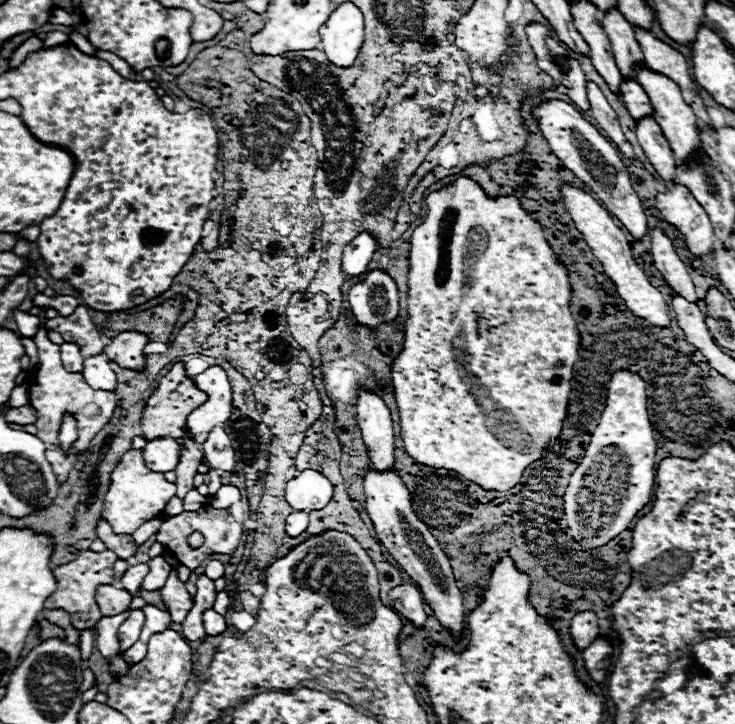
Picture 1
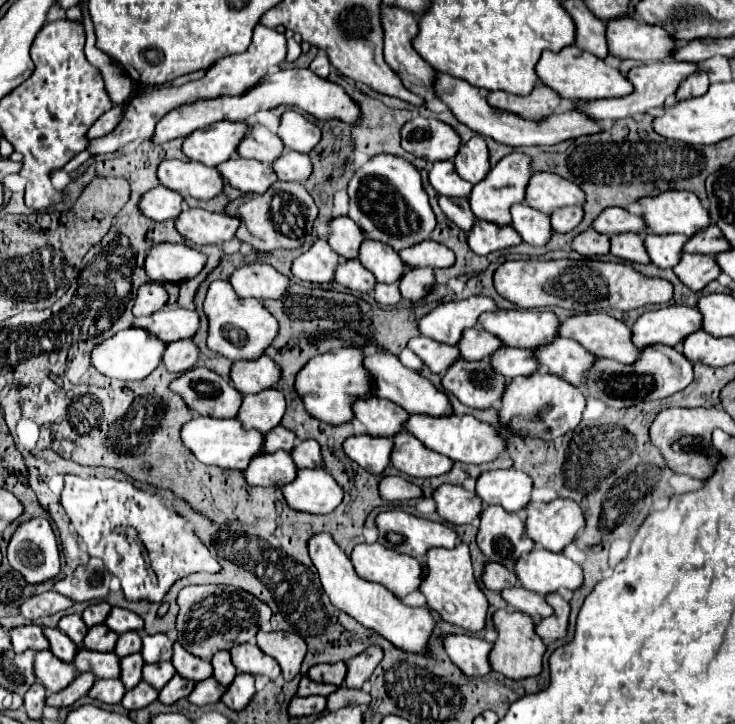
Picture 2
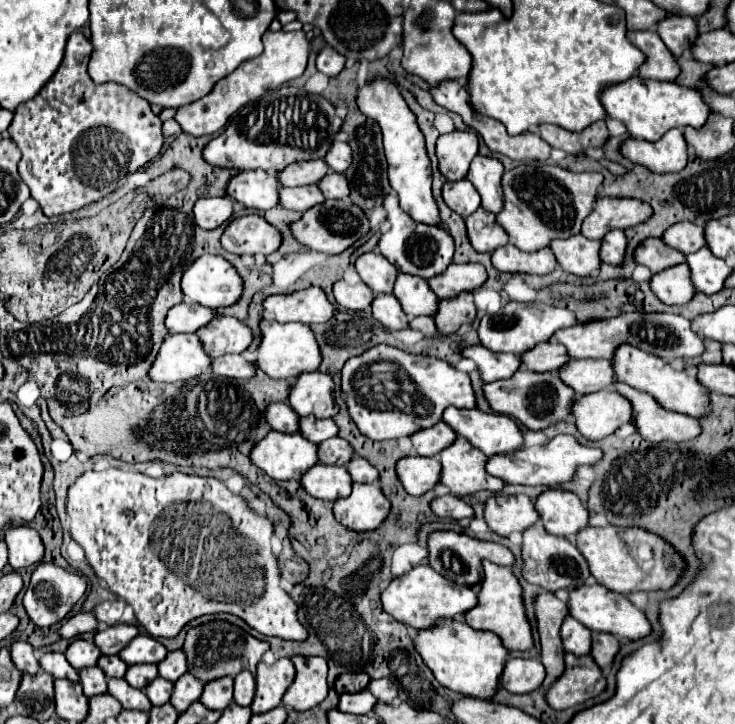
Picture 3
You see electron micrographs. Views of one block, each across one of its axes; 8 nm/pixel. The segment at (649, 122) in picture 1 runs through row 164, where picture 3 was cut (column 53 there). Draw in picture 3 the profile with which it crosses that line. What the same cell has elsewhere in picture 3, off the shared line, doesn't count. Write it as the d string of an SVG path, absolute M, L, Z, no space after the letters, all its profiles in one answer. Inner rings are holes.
M48 652L42 656L40 660L42 670L46 670L48 674L52 674L54 678L66 678L70 682L80 682L80 674L76 672L76 668L72 668L66 660L64 654L56 654L56 652Z

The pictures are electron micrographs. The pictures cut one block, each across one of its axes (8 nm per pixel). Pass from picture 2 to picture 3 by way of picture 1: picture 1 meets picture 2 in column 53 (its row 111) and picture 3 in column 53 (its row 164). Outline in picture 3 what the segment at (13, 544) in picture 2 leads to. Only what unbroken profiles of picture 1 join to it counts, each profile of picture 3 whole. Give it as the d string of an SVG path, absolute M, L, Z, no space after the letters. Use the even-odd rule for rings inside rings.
M38 564L34 574L32 574L32 580L30 580L30 586L26 588L26 594L24 594L24 608L30 616L30 620L40 626L40 628L46 628L46 626L52 626L60 620L64 620L72 608L76 606L76 602L84 596L88 584L86 584L86 578L80 576L80 574L74 574L74 572L68 572L64 568L58 568L56 564Z

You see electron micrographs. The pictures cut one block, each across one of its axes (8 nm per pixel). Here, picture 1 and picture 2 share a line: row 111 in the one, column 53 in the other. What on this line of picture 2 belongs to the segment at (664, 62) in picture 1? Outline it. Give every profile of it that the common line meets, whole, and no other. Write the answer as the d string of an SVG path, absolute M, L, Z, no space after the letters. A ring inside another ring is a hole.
M78 672L76 674L76 678L72 680L72 684L68 684L64 690L60 690L60 692L56 692L56 694L48 694L48 698L46 698L46 704L50 704L50 706L70 706L70 704L74 704L78 698L82 698L86 692L88 692L88 688L92 688L92 684L94 684L94 676L92 674L88 674L88 672Z

